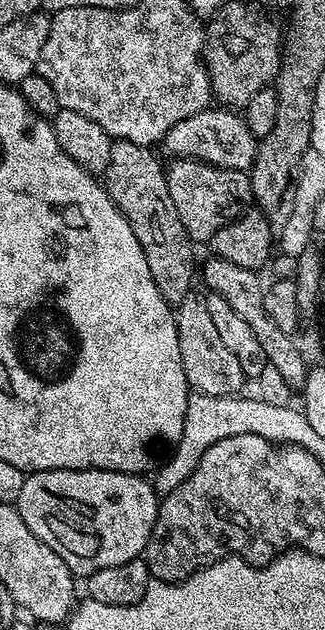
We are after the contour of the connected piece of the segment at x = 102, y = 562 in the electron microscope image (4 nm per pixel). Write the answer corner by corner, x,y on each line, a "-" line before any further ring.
36,470
27,474
25,485
21,487
17,509
21,520
25,520
25,524
29,524
29,532
33,532
33,536
37,536
39,542
49,544
49,548
53,548
53,552
57,552
57,556
61,556
61,560
65,560
65,564
71,569
72,574
86,576
101,568
113,568
116,564
125,564
129,560
140,557
146,551
147,541
153,532
153,524
157,520
161,501
160,495
158,493
155,495
156,487
154,485
151,487
146,482
147,480
142,474
126,474
116,470

